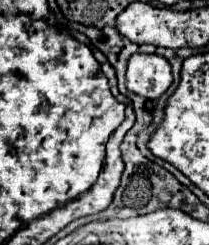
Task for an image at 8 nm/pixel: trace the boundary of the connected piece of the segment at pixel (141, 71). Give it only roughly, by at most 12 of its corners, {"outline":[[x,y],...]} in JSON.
{"outline":[[137,53],[127,89],[161,97],[173,83],[165,57]]}

